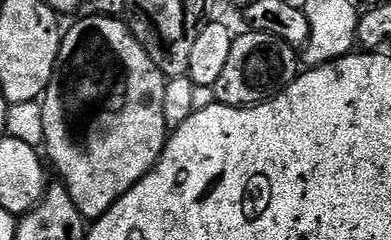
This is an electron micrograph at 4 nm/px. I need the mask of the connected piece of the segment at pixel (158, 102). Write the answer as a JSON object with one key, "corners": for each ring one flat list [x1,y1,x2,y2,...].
{"corners":[[90,16,91,18,83,18,80,22,75,22,71,27,66,27,65,33,62,35,61,41,59,43,59,55,57,56,57,64,55,65,55,71,53,72,53,76,51,77,51,82,47,86,47,92,45,97,42,99,41,105,43,108,43,142,45,143,45,147,47,146,47,154,46,157,49,159,51,157,50,165,53,167,55,165,55,170,58,177,61,179,64,186,66,186,67,191,69,192,69,196,73,196,73,204,75,207,82,212,84,219,94,220,100,218,107,209,109,209,113,203,115,203,121,196,125,196,125,192,129,192,134,188,138,182,140,182,146,174,151,171,151,169,156,166,159,162,159,157,163,155,163,147,167,145,167,140,169,137,169,131,167,129,167,125,165,124,165,88,167,87,167,83,163,77,163,73,159,71,157,68,157,64,153,64,153,60,149,60,149,56,145,52,145,48,141,48,141,44,136,38,131,34,131,27,128,25,126,21,120,20,119,18,105,18,102,16]]}

